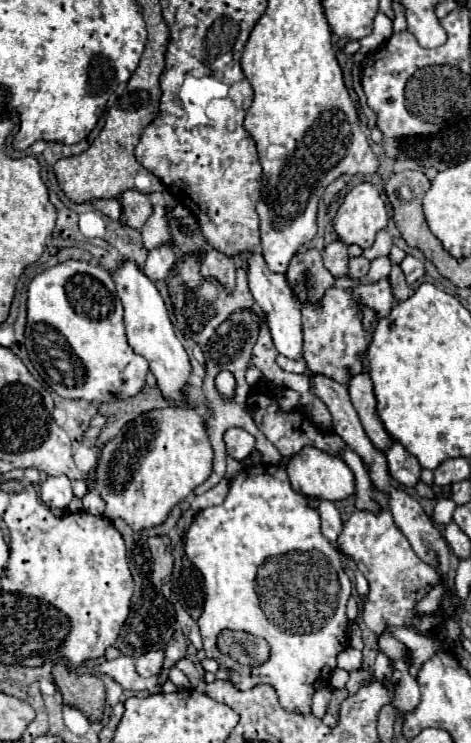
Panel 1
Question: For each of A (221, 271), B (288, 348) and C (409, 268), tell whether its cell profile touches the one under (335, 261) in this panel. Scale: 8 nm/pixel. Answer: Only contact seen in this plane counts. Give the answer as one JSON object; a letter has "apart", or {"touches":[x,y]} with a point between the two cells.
{"A":"apart","B":"apart","C":"apart"}

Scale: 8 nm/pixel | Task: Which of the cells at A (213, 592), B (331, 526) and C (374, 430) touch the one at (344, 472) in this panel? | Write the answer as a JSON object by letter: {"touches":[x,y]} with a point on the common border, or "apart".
{"A":{"touches":[292,485]},"B":{"touches":[328,500]},"C":"apart"}

